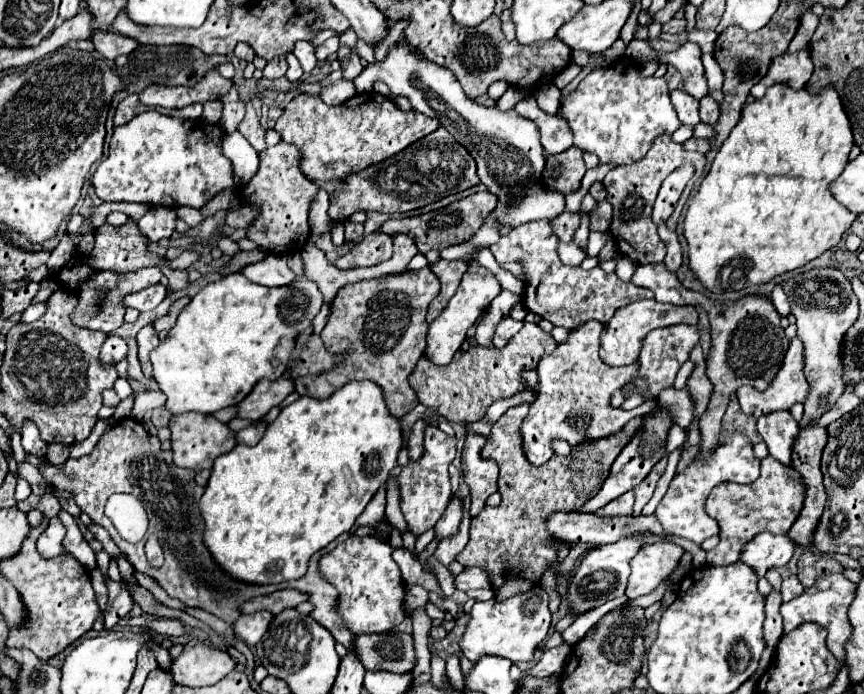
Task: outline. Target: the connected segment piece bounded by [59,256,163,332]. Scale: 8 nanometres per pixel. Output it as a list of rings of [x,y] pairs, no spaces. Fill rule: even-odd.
[[[73,258],[73,272],[59,272],[59,280],[69,286],[71,290],[79,290],[77,298],[79,298],[79,308],[75,308],[73,314],[73,322],[77,326],[87,326],[93,330],[101,330],[101,332],[113,332],[123,324],[123,314],[125,308],[121,304],[121,298],[129,292],[137,292],[147,288],[149,284],[155,284],[163,278],[159,268],[141,268],[137,272],[127,272],[127,274],[115,274],[115,282],[109,282],[109,272],[95,272],[89,264],[87,258]]]

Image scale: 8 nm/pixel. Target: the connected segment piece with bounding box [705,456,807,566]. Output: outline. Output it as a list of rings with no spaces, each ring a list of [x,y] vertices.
[[[765,456],[761,460],[761,476],[751,484],[735,484],[735,482],[723,482],[717,484],[705,504],[705,510],[711,518],[719,522],[721,528],[721,542],[717,548],[707,552],[707,564],[709,566],[729,566],[739,560],[741,546],[751,540],[759,532],[771,532],[771,534],[785,534],[793,522],[797,520],[803,502],[807,496],[805,482],[801,474],[787,464],[781,464],[773,456]]]

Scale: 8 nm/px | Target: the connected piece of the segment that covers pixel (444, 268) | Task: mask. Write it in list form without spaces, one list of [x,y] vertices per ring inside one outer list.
[[[439,260],[431,266],[431,270],[435,272],[435,276],[441,280],[441,292],[439,296],[429,304],[429,312],[427,312],[427,322],[433,322],[441,310],[447,306],[447,302],[451,300],[451,296],[457,290],[457,284],[461,282],[461,276],[465,272],[465,262],[447,262],[447,260]]]

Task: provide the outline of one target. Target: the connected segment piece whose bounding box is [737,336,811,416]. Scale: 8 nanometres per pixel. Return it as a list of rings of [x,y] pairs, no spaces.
[[[795,336],[783,358],[781,372],[777,374],[777,380],[773,380],[769,390],[761,392],[749,386],[737,390],[741,410],[751,416],[761,416],[773,410],[789,410],[795,402],[805,402],[809,398],[811,386],[803,374],[803,360],[803,342]]]

